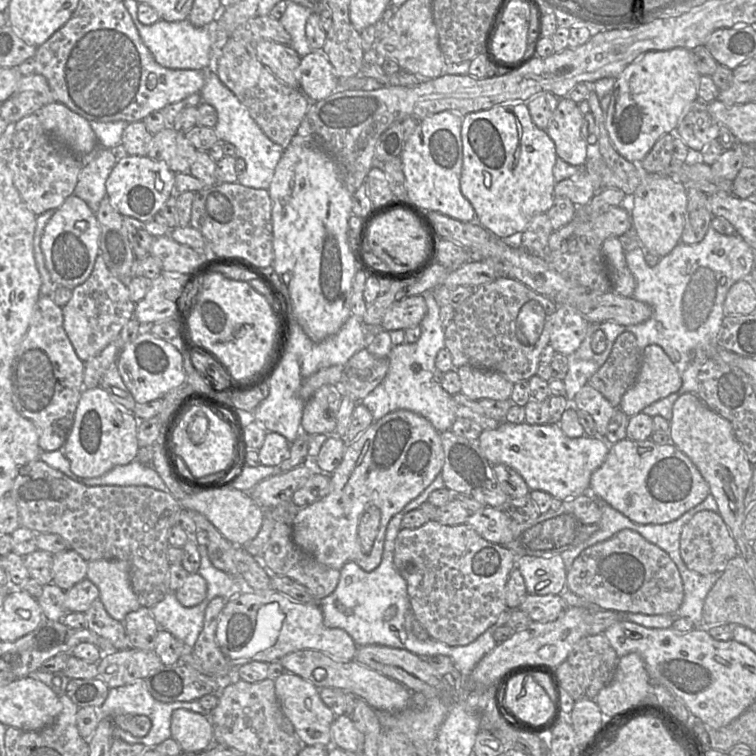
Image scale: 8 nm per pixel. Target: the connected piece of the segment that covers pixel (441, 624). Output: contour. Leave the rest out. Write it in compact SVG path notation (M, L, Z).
M435 520L416 529L401 528L395 539L393 562L407 583L411 610L431 639L465 646L477 639L506 610L506 584L517 556L506 546L489 542L467 524L448 526Z

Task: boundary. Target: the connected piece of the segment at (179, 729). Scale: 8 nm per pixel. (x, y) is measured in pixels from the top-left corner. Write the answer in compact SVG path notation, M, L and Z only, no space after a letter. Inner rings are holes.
M186 709L172 713L171 734L171 738L187 753L202 752L214 743L210 720L205 715Z

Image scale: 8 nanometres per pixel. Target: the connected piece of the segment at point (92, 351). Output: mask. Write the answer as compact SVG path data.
M99 254L90 276L72 289L71 299L62 307L63 327L80 360L93 358L117 340L123 326L134 317L135 305L125 283L109 271Z

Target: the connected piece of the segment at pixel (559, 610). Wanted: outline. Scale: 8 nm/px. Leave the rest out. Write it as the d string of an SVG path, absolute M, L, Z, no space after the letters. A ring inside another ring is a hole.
M527 594L518 607L535 622L550 622L556 620L566 609L560 595L531 595Z

